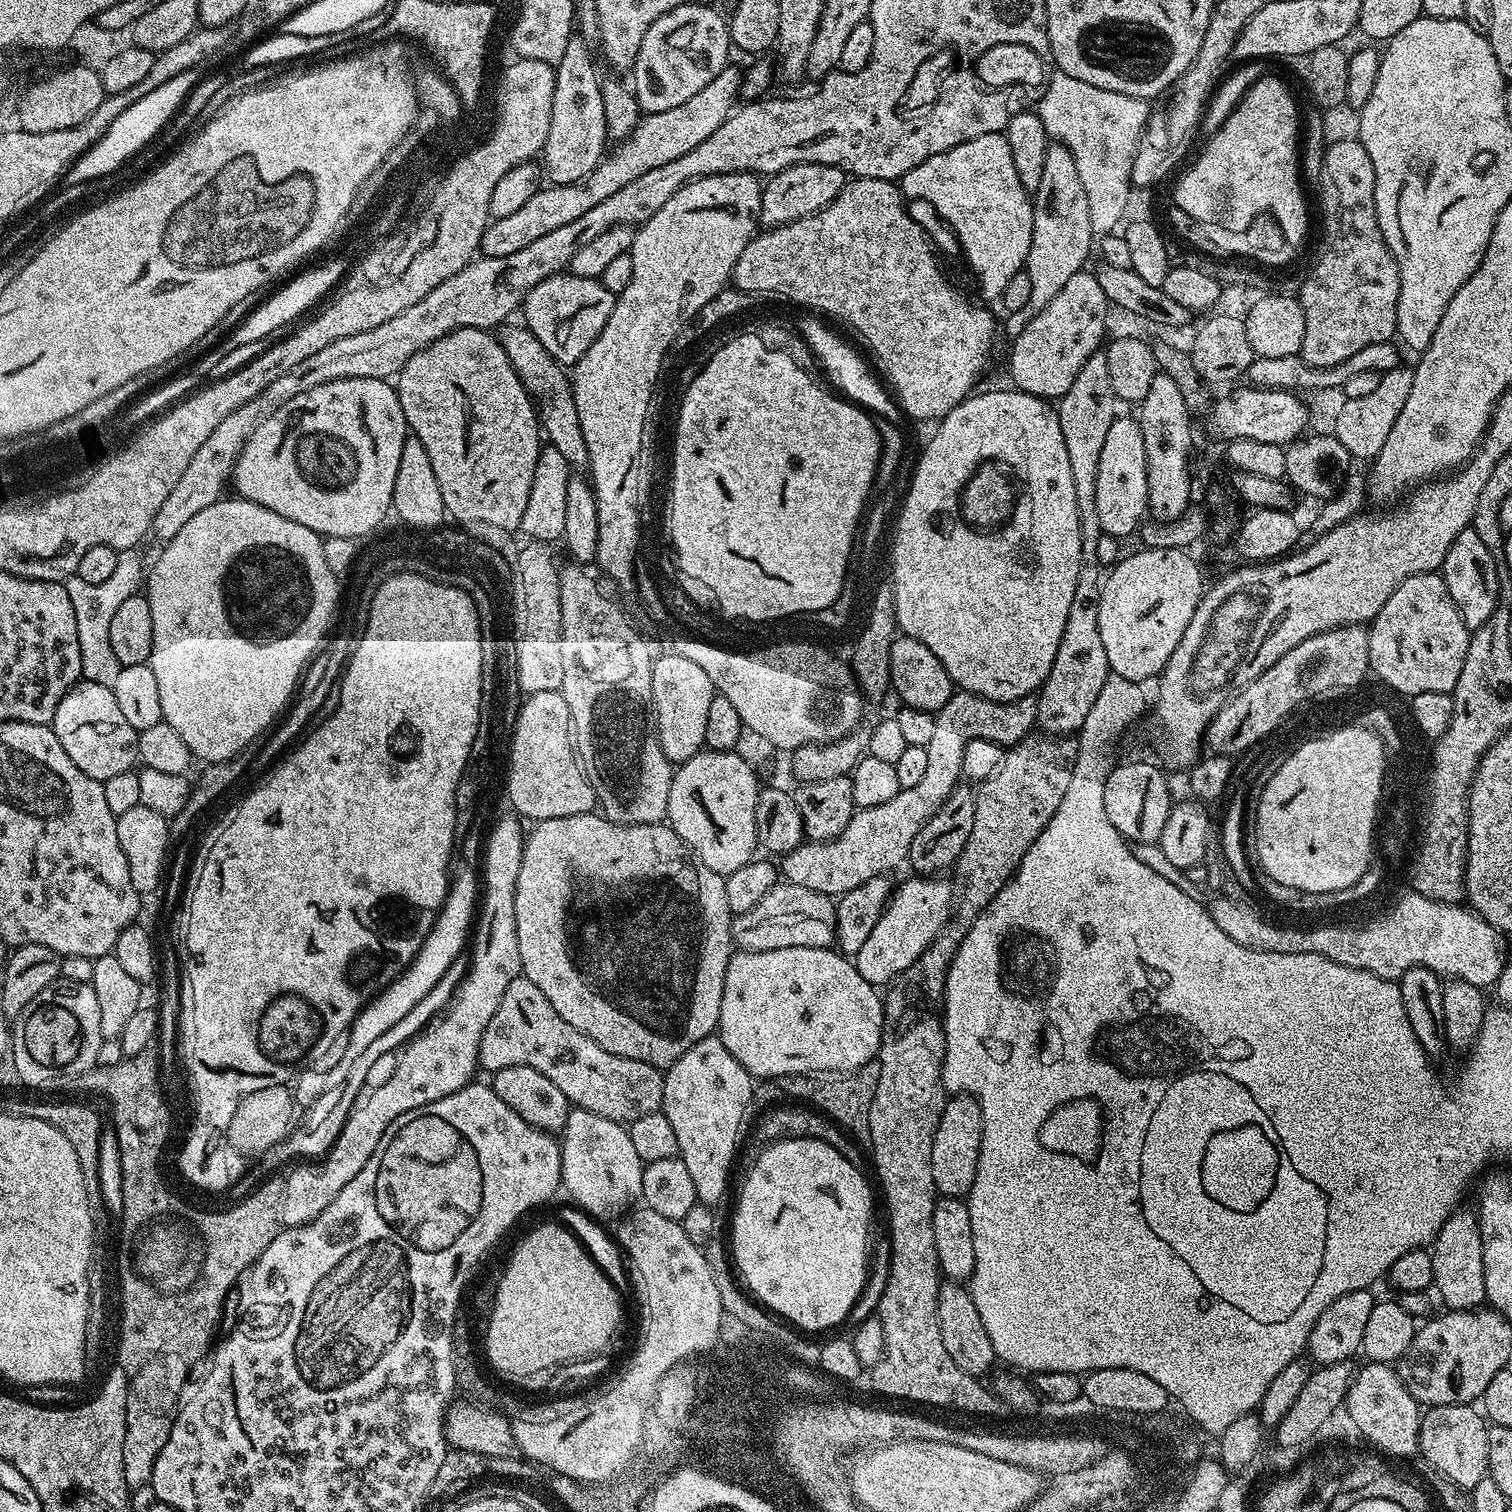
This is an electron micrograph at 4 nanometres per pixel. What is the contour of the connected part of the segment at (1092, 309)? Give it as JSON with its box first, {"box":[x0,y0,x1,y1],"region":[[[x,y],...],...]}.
{"box":[1008,270,1108,402],"region":[[[1082,270],[1074,274],[1058,290],[1058,295],[1046,305],[1046,310],[1011,341],[1008,372],[1019,391],[1049,402],[1059,401],[1070,390],[1086,360],[1101,351],[1106,340],[1108,299],[1098,286],[1095,271]]]}

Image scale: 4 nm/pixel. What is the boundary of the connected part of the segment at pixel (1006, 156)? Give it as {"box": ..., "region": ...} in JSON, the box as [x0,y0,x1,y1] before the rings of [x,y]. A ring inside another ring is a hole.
{"box":[898,132,1034,301],"region":[[[995,132],[994,134],[982,134],[982,138],[970,138],[970,142],[962,142],[942,154],[934,154],[934,158],[923,158],[919,162],[913,163],[909,172],[905,171],[898,181],[898,187],[909,201],[925,200],[950,227],[956,231],[956,236],[960,239],[960,244],[964,247],[964,256],[968,259],[968,264],[972,267],[972,272],[976,275],[976,280],[980,283],[980,288],[984,291],[984,296],[988,300],[999,301],[1004,295],[1006,286],[1010,283],[1010,278],[1018,274],[1027,265],[1028,255],[1030,254],[1030,242],[1034,234],[1034,210],[1032,209],[1034,200],[1030,195],[1029,189],[1022,186],[1018,178],[1018,170],[1014,170],[1014,157],[1010,154],[1010,142],[1004,132]]]}

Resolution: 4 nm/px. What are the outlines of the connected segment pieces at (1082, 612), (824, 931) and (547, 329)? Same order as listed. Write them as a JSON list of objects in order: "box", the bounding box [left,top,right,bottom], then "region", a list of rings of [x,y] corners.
[{"box":[1036,540,1111,738],"region":[[[1082,540],[1077,585],[1074,588],[1073,601],[1070,602],[1066,627],[1058,644],[1054,665],[1044,679],[1044,686],[1039,689],[1036,701],[1036,723],[1041,733],[1055,734],[1060,738],[1079,733],[1082,722],[1086,722],[1086,714],[1090,714],[1090,706],[1094,706],[1094,698],[1098,698],[1102,686],[1106,686],[1108,681],[1111,668],[1106,650],[1103,649],[1102,634],[1098,629],[1098,606],[1101,605],[1103,577],[1104,566],[1098,560],[1098,542]]]},{"box":[732,882,836,952],"region":[[[777,882],[754,910],[741,912],[732,921],[732,943],[745,952],[782,950],[790,946],[832,948],[835,938],[836,905],[833,897],[787,882]]]},{"box":[522,274,616,366],"region":[[[557,274],[538,282],[538,286],[534,286],[534,290],[530,290],[530,294],[526,294],[522,305],[522,313],[524,312],[522,320],[557,363],[561,366],[575,366],[582,358],[582,354],[586,354],[586,350],[590,350],[590,346],[598,338],[598,334],[602,334],[602,326],[606,326],[606,322],[610,322],[610,314],[615,305],[616,296],[610,290],[603,288],[597,277]]]}]

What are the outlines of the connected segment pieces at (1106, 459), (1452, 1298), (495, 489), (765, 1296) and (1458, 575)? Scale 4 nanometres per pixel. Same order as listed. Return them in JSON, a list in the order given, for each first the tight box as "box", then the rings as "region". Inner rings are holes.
[{"box":[1095,415,1149,538],"region":[[[1131,415],[1117,416],[1106,442],[1103,443],[1098,463],[1098,480],[1095,487],[1095,505],[1103,535],[1125,538],[1137,531],[1149,511],[1148,506],[1148,459],[1146,442],[1142,442],[1139,419]]]},{"box":[1431,1208,1485,1311],"region":[[[1458,1208],[1443,1223],[1442,1230],[1436,1236],[1431,1253],[1434,1262],[1433,1287],[1438,1290],[1444,1306],[1451,1311],[1475,1311],[1485,1303],[1485,1267],[1482,1266],[1482,1250],[1484,1243],[1481,1238],[1479,1217],[1472,1211]]]},{"box":[394,328,542,533],"region":[[[459,328],[438,338],[433,344],[418,350],[408,359],[404,369],[395,377],[394,387],[398,394],[398,402],[402,402],[402,414],[406,418],[411,435],[416,436],[418,442],[426,446],[426,454],[430,454],[430,466],[434,466],[434,478],[438,478],[438,490],[442,490],[445,513],[451,519],[453,516],[464,524],[485,524],[488,528],[501,528],[504,532],[515,533],[522,522],[526,502],[530,502],[530,482],[534,482],[534,466],[538,462],[538,454],[542,447],[542,427],[533,397],[524,388],[499,339],[492,335],[491,331],[483,328]]]},{"box":[732,1138,872,1332],"region":[[[794,1138],[769,1144],[754,1166],[747,1169],[748,1177],[740,1188],[740,1201],[732,1220],[732,1252],[744,1275],[743,1283],[746,1288],[748,1283],[747,1291],[769,1313],[785,1316],[808,1332],[820,1332],[842,1323],[864,1288],[872,1192],[860,1171],[857,1165],[846,1162],[834,1146],[814,1138]]]},{"box":[1442,526,1501,630],"region":[[[1471,526],[1462,530],[1458,538],[1446,550],[1442,575],[1446,582],[1446,590],[1450,590],[1450,598],[1454,598],[1454,606],[1462,618],[1462,622],[1469,630],[1482,626],[1490,614],[1494,614],[1500,600],[1501,569],[1498,567],[1497,557],[1482,543],[1482,538]],[[1496,564],[1497,568],[1496,569]]]}]

